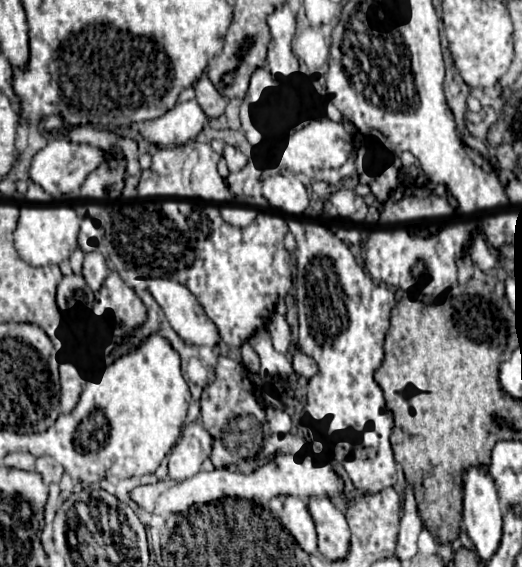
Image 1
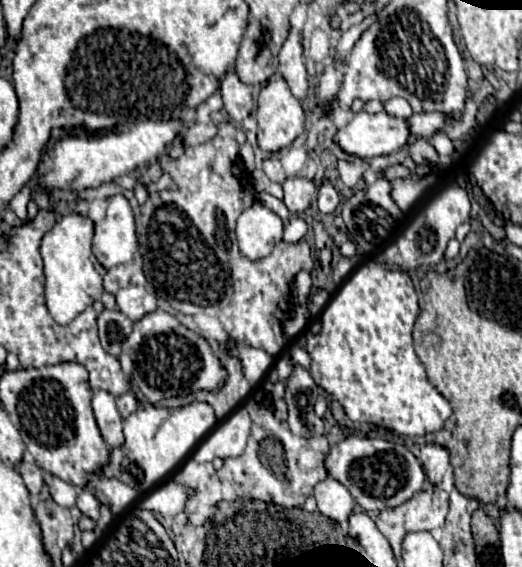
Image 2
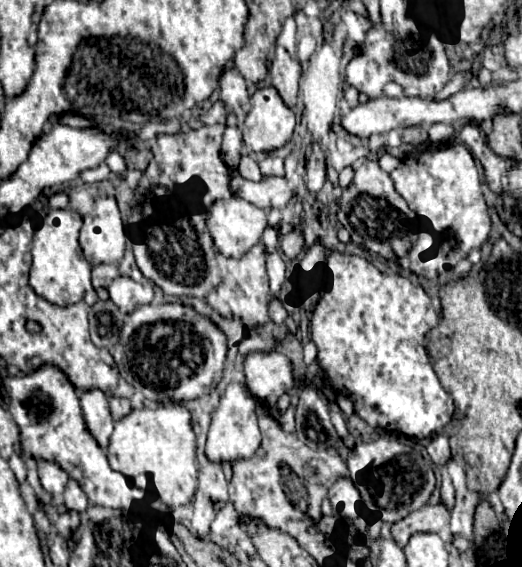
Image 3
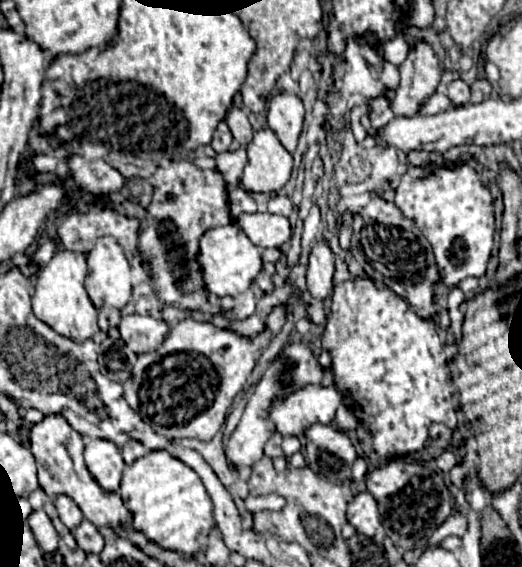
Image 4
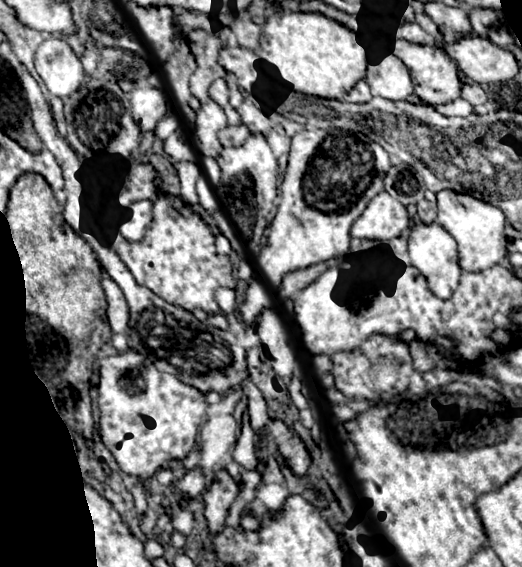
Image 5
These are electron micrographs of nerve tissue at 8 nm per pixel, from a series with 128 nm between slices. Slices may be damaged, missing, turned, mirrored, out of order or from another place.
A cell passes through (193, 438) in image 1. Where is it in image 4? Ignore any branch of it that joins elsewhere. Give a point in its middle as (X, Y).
(297, 368)

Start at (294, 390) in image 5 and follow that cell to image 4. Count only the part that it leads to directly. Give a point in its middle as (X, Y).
(315, 222)

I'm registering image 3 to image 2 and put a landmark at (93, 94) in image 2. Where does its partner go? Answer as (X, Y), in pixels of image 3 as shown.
(89, 90)

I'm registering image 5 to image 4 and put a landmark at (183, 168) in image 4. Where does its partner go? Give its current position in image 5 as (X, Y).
(388, 393)

